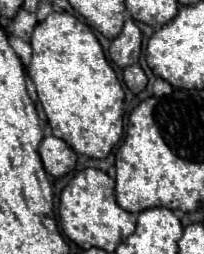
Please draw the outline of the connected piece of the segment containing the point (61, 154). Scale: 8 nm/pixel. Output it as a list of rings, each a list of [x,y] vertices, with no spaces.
[[[46,136],[40,144],[40,158],[44,164],[44,170],[52,178],[62,178],[70,174],[76,166],[76,152],[60,138]]]

